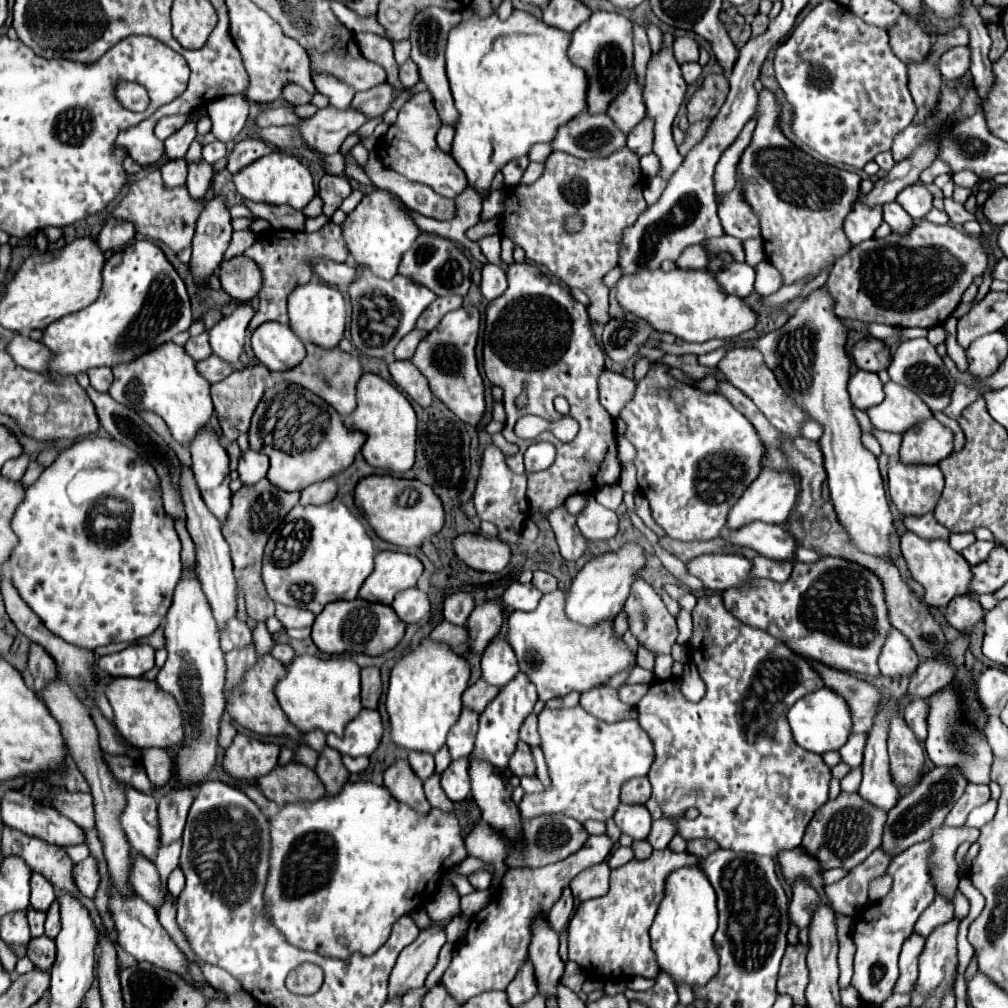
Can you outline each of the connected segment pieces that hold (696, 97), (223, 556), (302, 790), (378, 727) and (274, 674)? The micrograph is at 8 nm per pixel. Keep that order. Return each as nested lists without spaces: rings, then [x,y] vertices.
[[[707,75],[701,83],[701,87],[697,87],[697,91],[691,95],[689,103],[687,103],[687,117],[689,123],[701,121],[705,117],[715,117],[717,111],[721,109],[721,105],[725,103],[729,93],[729,83],[725,81],[725,77],[719,75]]]
[[[183,467],[183,501],[185,501],[185,513],[187,513],[187,531],[195,543],[197,551],[197,579],[213,607],[213,615],[217,619],[217,625],[223,627],[225,619],[231,619],[237,613],[237,601],[235,601],[235,575],[233,575],[233,563],[229,555],[229,545],[221,535],[221,529],[217,527],[217,519],[209,515],[209,509],[205,507],[201,493],[197,489],[197,483],[193,479],[193,473]]]
[[[287,763],[283,767],[277,765],[271,773],[257,779],[257,785],[263,795],[279,807],[287,803],[317,801],[325,795],[325,787],[315,771],[301,763]]]
[[[363,709],[353,721],[347,723],[343,739],[339,739],[335,733],[329,733],[327,745],[351,757],[371,755],[377,749],[381,735],[383,735],[383,723],[379,713],[371,709]]]
[[[263,655],[257,659],[257,663],[253,667],[249,667],[243,675],[243,681],[239,685],[235,685],[233,689],[229,689],[229,699],[227,699],[227,715],[237,721],[239,725],[243,725],[245,729],[259,733],[259,735],[287,735],[291,739],[299,739],[301,731],[297,727],[293,727],[283,709],[277,703],[277,697],[273,693],[275,683],[285,675],[285,665],[277,659],[273,659],[273,655]]]

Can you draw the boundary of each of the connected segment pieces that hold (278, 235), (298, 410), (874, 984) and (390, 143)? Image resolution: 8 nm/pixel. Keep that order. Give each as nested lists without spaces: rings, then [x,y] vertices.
[[[329,221],[315,233],[303,231],[277,231],[269,229],[257,235],[257,243],[253,243],[245,253],[245,257],[253,259],[263,273],[263,289],[259,293],[259,309],[253,315],[249,329],[257,329],[265,321],[287,323],[287,297],[289,293],[303,283],[313,279],[313,259],[331,259],[337,263],[347,261],[347,249],[341,237],[341,227]]]
[[[279,381],[275,387],[265,391],[249,429],[251,449],[263,451],[271,459],[267,479],[285,491],[303,491],[311,483],[345,471],[365,439],[367,435],[363,431],[347,429],[329,403],[307,389],[285,381]]]
[[[923,841],[901,855],[897,855],[887,867],[887,875],[893,877],[893,887],[887,897],[883,897],[877,905],[867,905],[857,917],[853,925],[853,943],[855,943],[855,973],[853,987],[859,991],[865,1007],[879,1007],[891,993],[893,985],[899,977],[897,959],[903,941],[913,933],[913,925],[919,915],[933,903],[935,889],[929,879],[927,855],[931,843]]]
[[[427,91],[417,93],[409,103],[401,107],[397,121],[379,139],[375,151],[387,169],[393,169],[407,179],[417,177],[415,181],[427,183],[429,187],[433,187],[437,193],[445,197],[457,197],[465,189],[467,179],[461,167],[457,167],[455,159],[437,147],[437,141],[435,141],[437,129],[439,129],[439,115],[433,107],[431,95]]]

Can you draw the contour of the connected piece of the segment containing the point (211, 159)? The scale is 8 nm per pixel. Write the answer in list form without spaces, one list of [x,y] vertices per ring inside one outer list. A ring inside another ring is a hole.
[[[213,141],[213,143],[203,145],[203,159],[205,159],[209,165],[217,163],[217,161],[223,159],[223,157],[227,157],[227,151],[225,151],[225,145],[223,145],[223,143]]]

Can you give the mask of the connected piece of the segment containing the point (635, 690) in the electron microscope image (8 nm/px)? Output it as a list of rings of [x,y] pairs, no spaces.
[[[623,685],[619,689],[619,699],[627,705],[637,705],[647,689],[649,689],[649,685]]]

